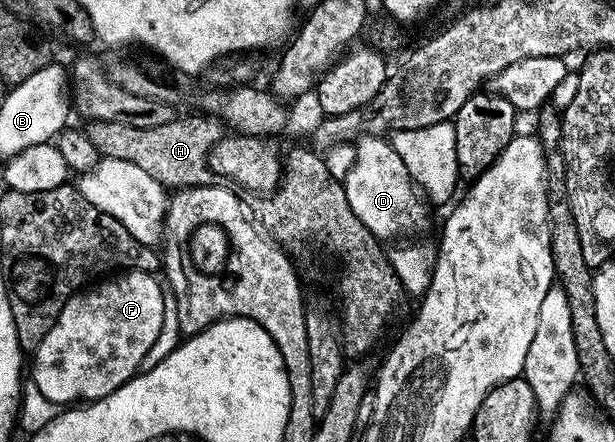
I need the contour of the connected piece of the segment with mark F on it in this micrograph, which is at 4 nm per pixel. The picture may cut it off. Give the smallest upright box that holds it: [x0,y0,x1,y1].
[29,270,165,405]

